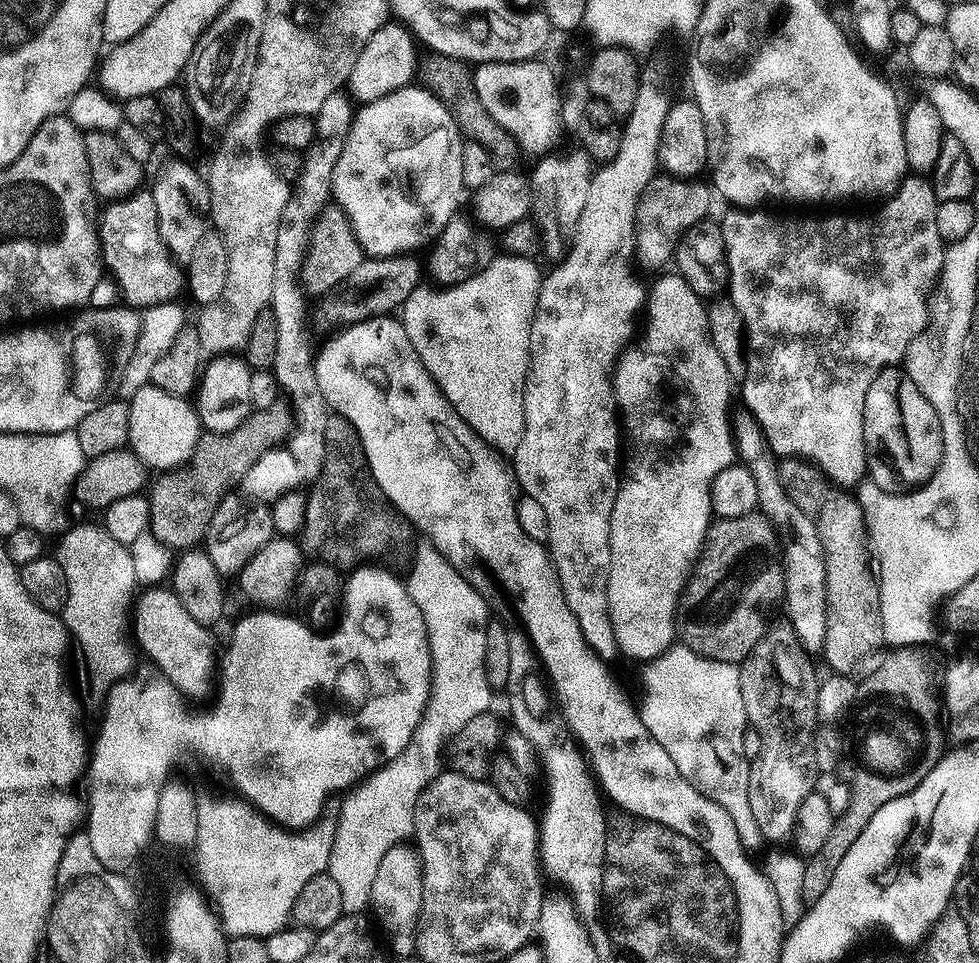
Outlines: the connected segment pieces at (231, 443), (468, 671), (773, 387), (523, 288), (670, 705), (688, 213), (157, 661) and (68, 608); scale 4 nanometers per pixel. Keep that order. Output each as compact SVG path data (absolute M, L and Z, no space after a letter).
M277 402L270 410L253 411L242 426L234 430L201 439L185 476L164 474L156 485L151 485L150 535L169 550L195 549L207 536L210 522L224 497L239 489L246 474L250 474L250 466L254 466L262 454L287 441L293 427L293 409L287 403Z
M427 542L417 543L416 555L412 558L408 574L408 593L414 606L418 606L428 631L428 645L432 655L432 690L428 693L428 704L420 717L420 724L404 753L371 773L366 780L369 788L357 787L343 797L344 805L341 806L340 817L336 820L336 837L333 835L330 840L327 875L332 876L334 883L338 885L338 891L342 893L342 906L348 914L360 914L356 912L362 911L367 904L369 907L372 888L376 884L375 878L378 877L378 866L382 866L382 858L386 858L391 848L403 845L407 836L409 839L413 835L416 827L416 804L420 801L420 795L442 772L440 747L443 746L444 740L445 744L451 741L457 732L463 730L466 722L485 715L491 709L488 707L491 706L494 696L494 689L486 682L484 658L490 613L487 602L480 597L481 589L472 581L462 578L458 570L450 568L441 552Z
M912 174L900 183L898 191L881 203L884 205L873 216L824 216L821 220L787 220L784 216L771 216L764 212L768 210L728 210L732 212L726 213L724 220L719 221L728 259L727 291L734 306L738 306L742 314L746 333L748 377L742 382L743 407L751 412L758 422L773 456L811 462L833 485L856 486L865 479L868 467L868 450L864 446L866 394L880 372L899 365L907 357L908 347L925 335L930 324L930 290L935 289L940 279L946 251L944 239L938 234L938 225L934 222L937 203L931 179Z
M501 255L461 284L416 288L402 305L402 323L418 358L448 399L448 405L489 448L500 454L512 454L524 433L524 383L528 377L528 361L532 358L530 330L536 317L542 272L528 256Z
M673 646L663 652L655 660L643 665L644 673L640 680L644 683L644 705L639 705L638 715L646 726L646 730L664 747L672 764L678 766L681 777L689 785L697 788L703 796L710 798L713 804L728 815L738 830L745 851L755 852L764 840L760 835L758 822L754 822L754 810L750 810L750 790L748 789L748 773L750 761L742 750L742 736L750 727L746 714L746 702L742 700L742 682L740 670L735 663L716 661L709 657L699 656L685 646Z
M667 174L657 175L647 192L640 199L636 211L636 247L639 255L652 268L660 268L671 261L676 254L676 245L681 236L699 224L709 219L714 192L707 183L700 178L681 178Z
M160 590L141 591L135 601L130 628L136 631L137 646L152 659L149 661L179 695L193 698L204 696L208 691L211 693L218 672L218 652L216 656L216 644L208 633L211 631L205 625L194 622L190 614L186 614L186 606L182 606L175 592L156 591Z
M99 523L71 528L55 541L54 551L54 559L62 566L62 574L66 574L68 593L62 609L64 626L75 647L76 644L80 647L89 670L100 680L120 682L132 668L132 660L124 646L124 628L126 632L130 609L138 592L132 554L125 545L114 542Z

